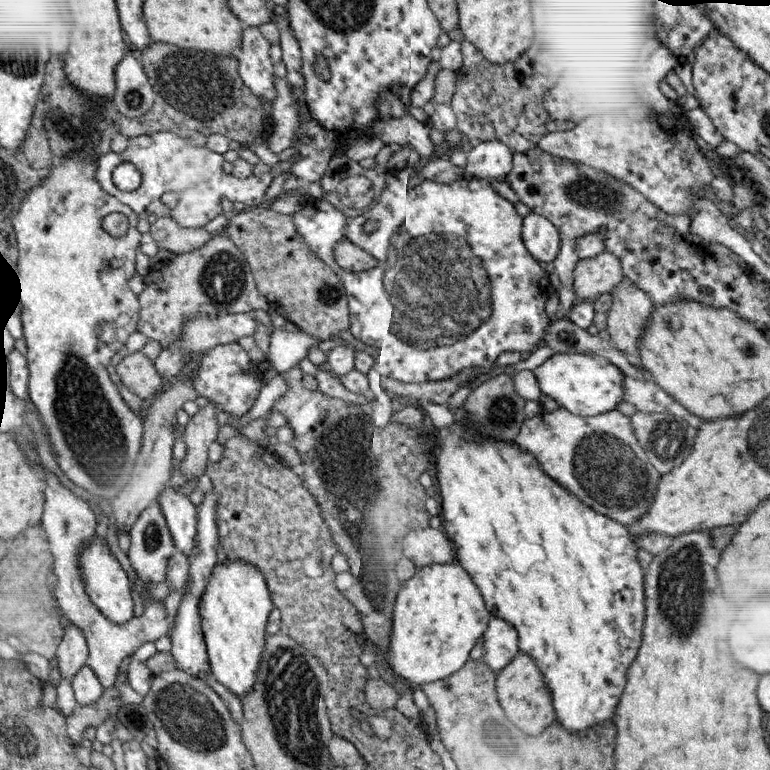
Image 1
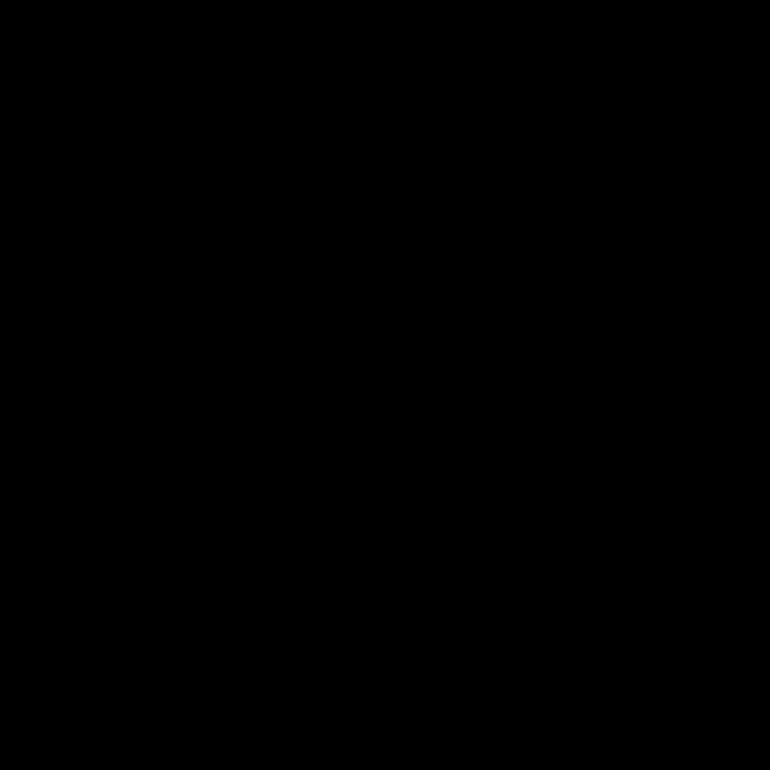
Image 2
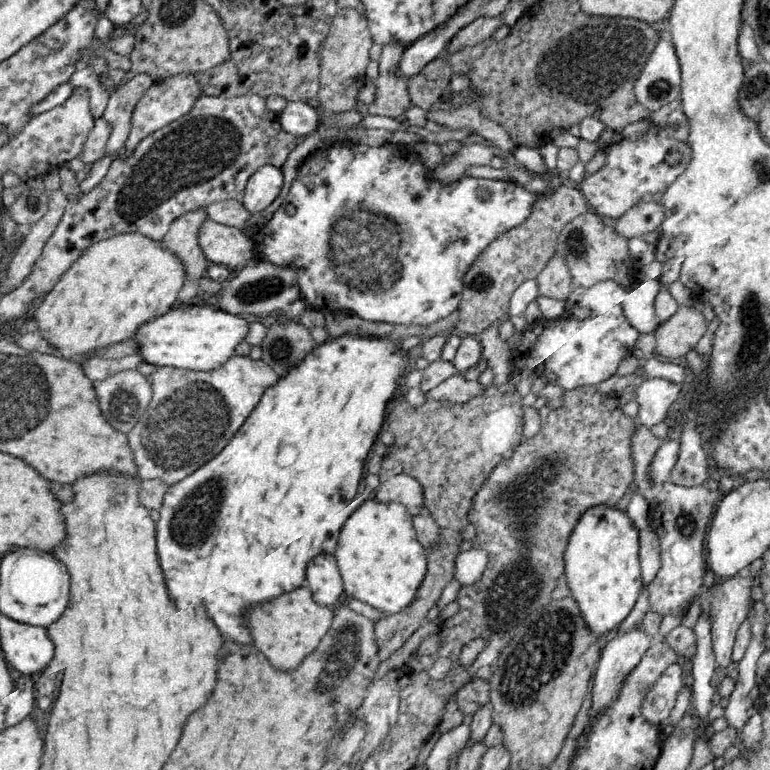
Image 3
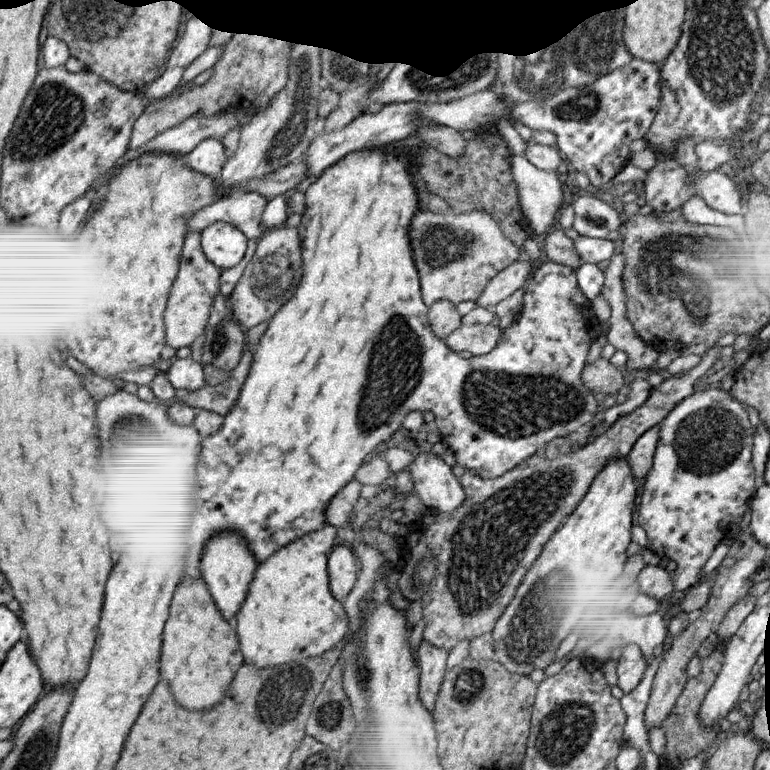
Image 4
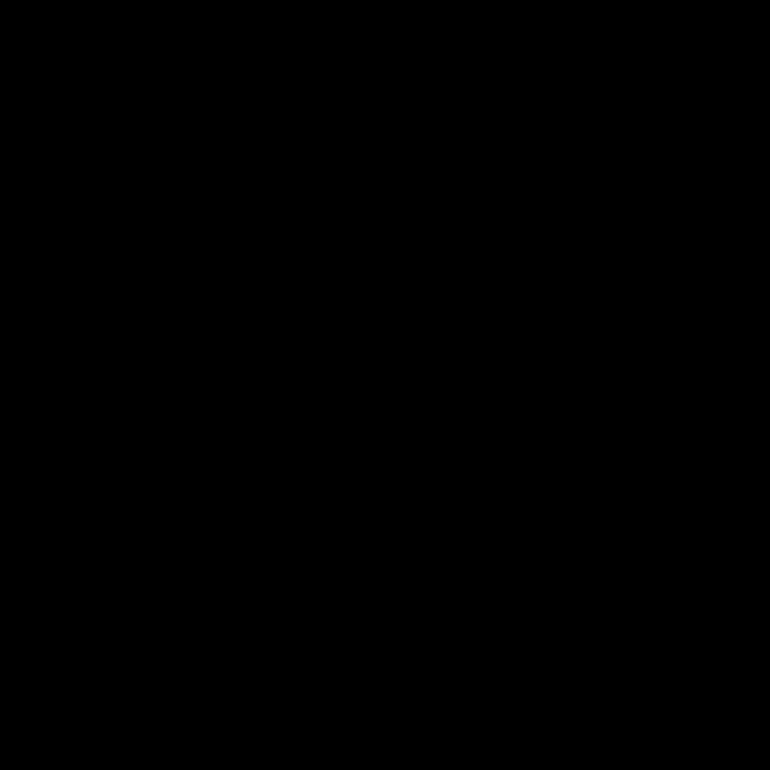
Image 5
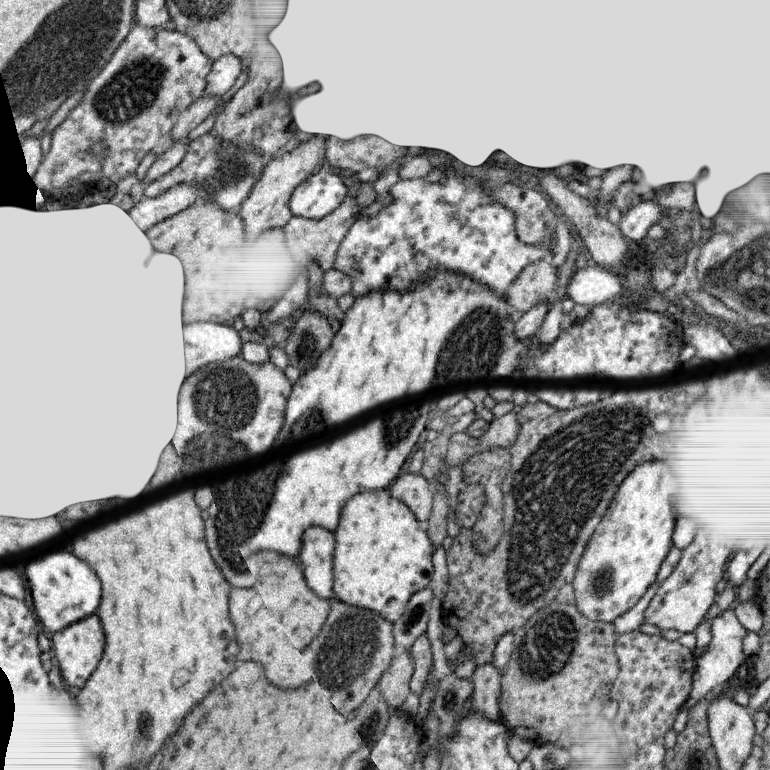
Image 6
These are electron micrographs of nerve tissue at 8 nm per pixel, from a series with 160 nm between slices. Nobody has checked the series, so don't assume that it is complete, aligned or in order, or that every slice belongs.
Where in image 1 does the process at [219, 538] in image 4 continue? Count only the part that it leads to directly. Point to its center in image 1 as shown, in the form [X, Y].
[501, 640]

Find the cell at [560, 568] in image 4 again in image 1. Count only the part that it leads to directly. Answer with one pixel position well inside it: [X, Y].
[234, 609]

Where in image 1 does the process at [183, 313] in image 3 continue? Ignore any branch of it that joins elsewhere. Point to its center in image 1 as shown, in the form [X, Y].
[585, 384]

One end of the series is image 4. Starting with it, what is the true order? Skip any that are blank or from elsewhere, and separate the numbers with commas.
4, 6, 3, 1

